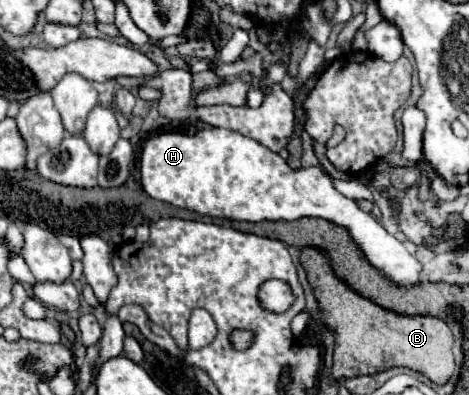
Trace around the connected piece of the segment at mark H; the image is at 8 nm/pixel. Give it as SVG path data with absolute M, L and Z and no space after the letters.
M208 127L194 135L164 131L144 143L140 157L140 177L144 191L158 201L208 217L232 221L294 221L302 217L322 217L350 231L370 265L398 285L420 281L420 263L392 237L374 215L362 211L354 199L334 189L332 177L320 167L292 169L278 153L232 129Z

